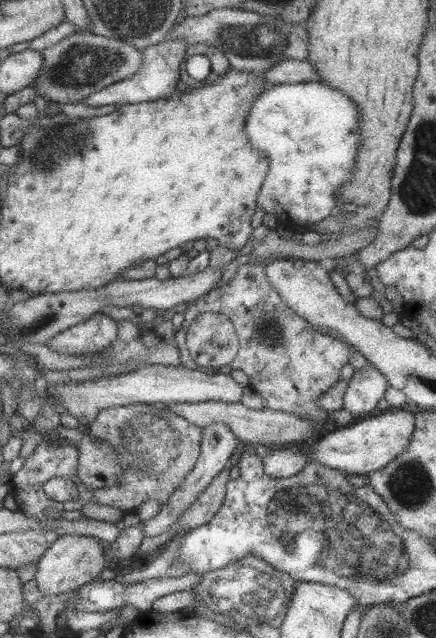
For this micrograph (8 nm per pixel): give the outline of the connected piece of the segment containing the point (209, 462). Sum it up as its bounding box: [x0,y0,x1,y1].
[140,423,240,537]

